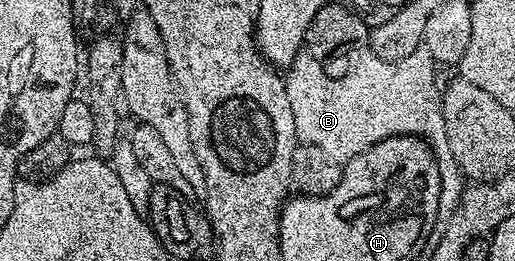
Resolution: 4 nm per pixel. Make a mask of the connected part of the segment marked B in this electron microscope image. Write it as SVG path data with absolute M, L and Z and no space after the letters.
M423 46L395 62L365 54L350 72L342 76L328 76L321 68L324 68L322 61L302 50L288 65L289 76L284 77L298 141L319 146L319 150L331 159L344 162L392 136L424 138L433 150L440 174L437 224L444 226L450 220L454 206L461 200L465 178L447 142L432 54Z

